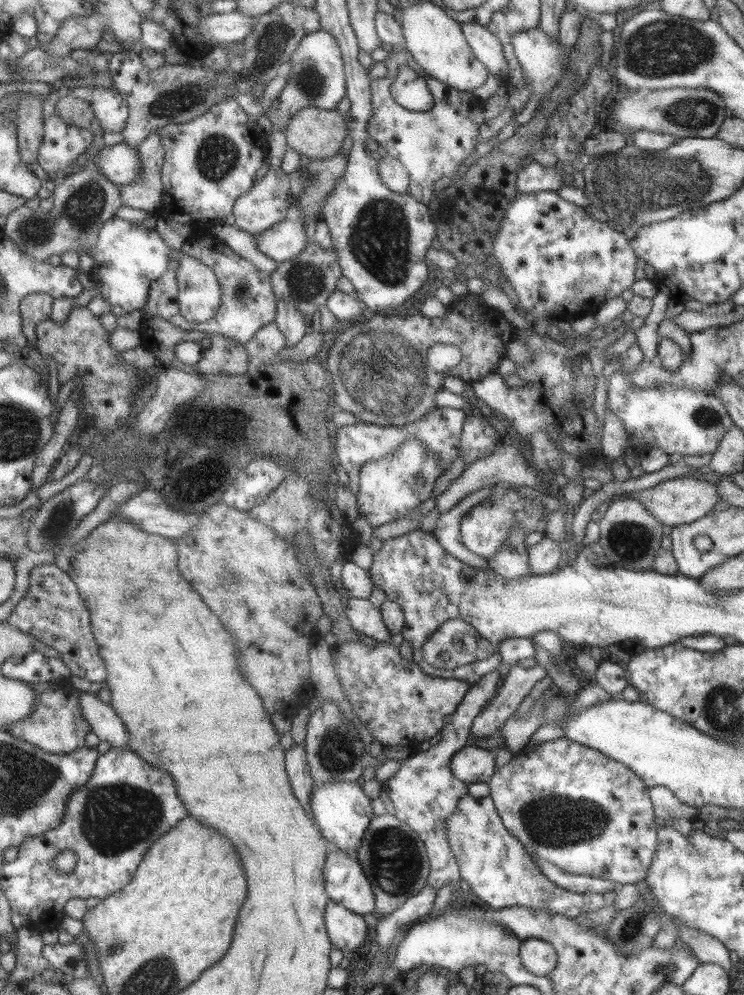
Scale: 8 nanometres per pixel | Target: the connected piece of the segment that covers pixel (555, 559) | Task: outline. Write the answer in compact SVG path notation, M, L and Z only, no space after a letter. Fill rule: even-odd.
M545 536L529 548L528 564L532 574L553 573L565 562L565 546Z

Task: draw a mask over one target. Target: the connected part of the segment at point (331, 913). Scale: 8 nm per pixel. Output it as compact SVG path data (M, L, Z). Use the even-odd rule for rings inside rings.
M331 900L326 905L324 920L331 943L344 952L353 952L366 938L368 926L364 917L350 912L343 904Z

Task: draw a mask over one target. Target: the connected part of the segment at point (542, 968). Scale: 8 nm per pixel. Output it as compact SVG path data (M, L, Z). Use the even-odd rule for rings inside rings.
M536 937L521 942L519 955L523 965L536 976L548 977L558 964L554 945Z

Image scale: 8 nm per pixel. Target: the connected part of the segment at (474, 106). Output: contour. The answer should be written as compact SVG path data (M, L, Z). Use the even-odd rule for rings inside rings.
M406 49L394 50L383 63L387 68L387 79L394 79L399 66L406 65L427 80L428 88L434 94L434 104L430 110L410 111L402 108L391 94L384 91L386 82L380 82L375 85L376 92L371 96L373 113L367 126L369 137L406 167L410 177L410 196L422 204L428 204L430 196L434 196L437 191L433 189L433 184L442 176L456 174L458 167L478 144L478 129L485 123L485 102L472 91L462 92L432 78Z

